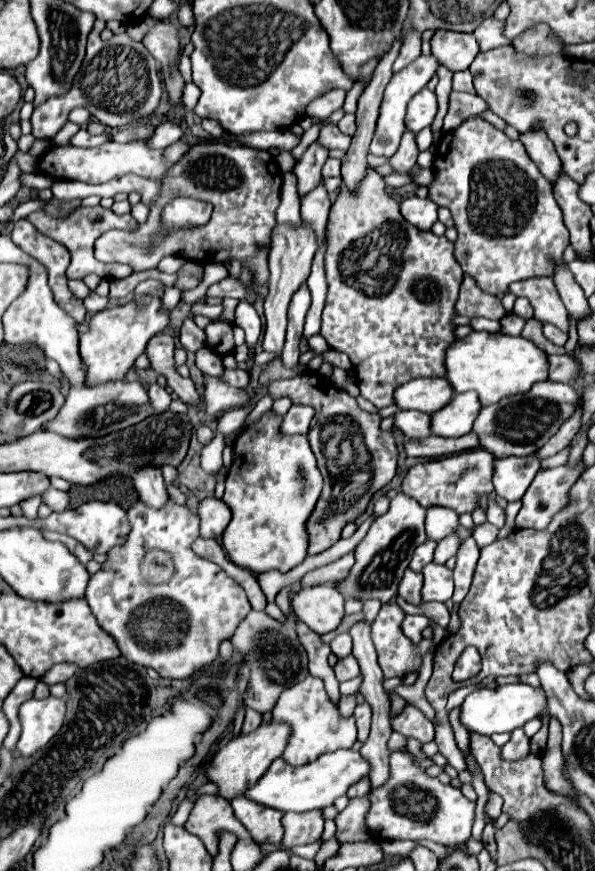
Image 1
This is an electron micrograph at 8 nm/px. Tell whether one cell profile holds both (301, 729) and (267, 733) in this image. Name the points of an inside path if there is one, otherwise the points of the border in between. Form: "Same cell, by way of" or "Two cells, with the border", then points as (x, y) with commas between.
Two cells, with the border (271, 721), (275, 723), (283, 722), (289, 724), (291, 728), (291, 734), (288, 738), (286, 749), (284, 750), (284, 753), (281, 757)

